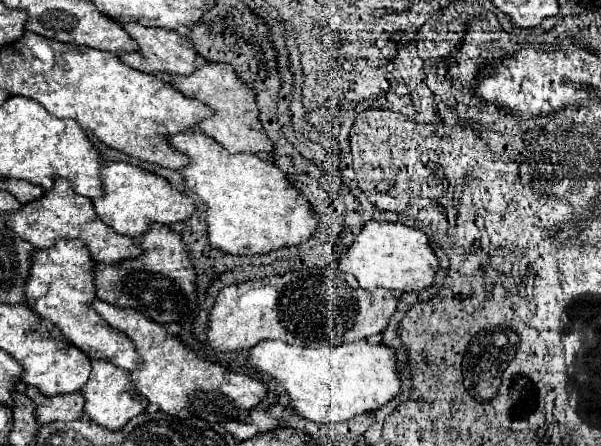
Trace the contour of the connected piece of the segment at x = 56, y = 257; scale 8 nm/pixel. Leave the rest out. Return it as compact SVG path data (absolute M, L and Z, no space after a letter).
M78 238L58 240L52 248L36 250L32 254L28 278L24 282L26 306L34 310L40 318L50 320L60 330L60 334L70 344L80 348L88 358L100 358L130 372L138 360L134 344L122 332L108 326L108 322L104 322L90 308L90 302L96 298L92 268L94 262L90 258L90 252Z

